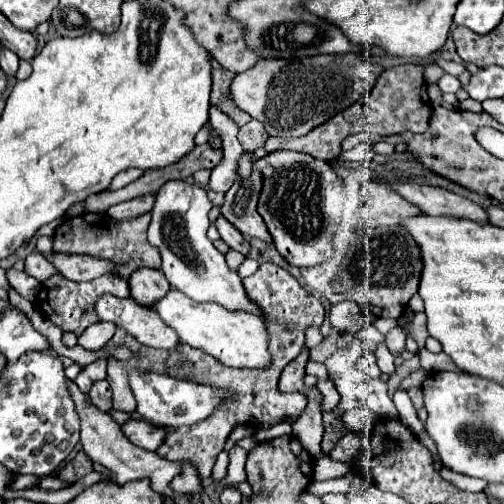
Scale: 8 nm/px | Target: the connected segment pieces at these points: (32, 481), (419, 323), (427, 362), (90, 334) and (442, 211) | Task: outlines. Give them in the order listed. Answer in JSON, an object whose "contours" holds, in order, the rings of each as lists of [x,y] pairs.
{"contours":[[[[18,475],[10,489],[30,489],[30,487],[36,487],[38,481],[40,481],[40,477],[36,477],[36,475]]],[[[416,313],[414,321],[410,323],[410,333],[414,335],[418,347],[424,347],[426,339],[428,339],[428,331],[426,331],[426,315],[424,313]]],[[[420,349],[418,351],[418,357],[420,357],[420,365],[422,365],[422,369],[426,369],[428,373],[436,373],[436,371],[460,371],[456,365],[454,365],[454,361],[446,355],[446,353],[438,353],[438,355],[434,355],[434,353],[430,353],[428,349]]],[[[100,321],[100,323],[94,323],[94,327],[90,327],[82,333],[78,337],[78,343],[88,351],[100,351],[112,339],[114,331],[116,331],[116,325]]],[[[390,181],[390,185],[410,203],[416,203],[424,213],[428,215],[448,215],[448,217],[464,217],[470,221],[476,221],[480,225],[488,225],[488,213],[472,203],[470,199],[464,199],[460,195],[454,195],[446,189],[438,189],[438,187],[420,187],[414,183],[396,183]]]]}

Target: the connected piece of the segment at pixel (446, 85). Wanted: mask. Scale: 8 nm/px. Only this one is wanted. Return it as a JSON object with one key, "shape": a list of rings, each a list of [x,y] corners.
{"shape":[[[444,75],[440,81],[438,81],[438,87],[442,93],[456,93],[460,89],[460,81],[452,75]]]}

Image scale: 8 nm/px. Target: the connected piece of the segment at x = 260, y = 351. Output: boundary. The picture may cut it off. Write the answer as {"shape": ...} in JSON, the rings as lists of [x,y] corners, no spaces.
{"shape":[[[172,289],[164,299],[160,299],[154,309],[156,313],[160,313],[162,321],[178,333],[184,343],[202,349],[226,367],[264,369],[272,365],[268,351],[268,331],[264,327],[264,321],[252,313],[232,313],[216,303],[196,303],[176,289]]]}

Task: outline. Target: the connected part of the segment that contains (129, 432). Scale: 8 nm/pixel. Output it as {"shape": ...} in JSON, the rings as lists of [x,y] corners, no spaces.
{"shape":[[[134,419],[124,423],[122,431],[134,445],[138,445],[146,451],[156,451],[156,447],[160,447],[160,443],[164,443],[164,435],[166,435],[164,429],[156,429],[146,421],[134,421]]]}

